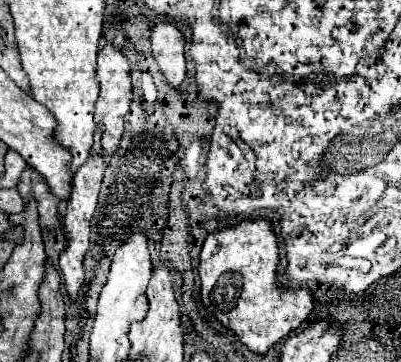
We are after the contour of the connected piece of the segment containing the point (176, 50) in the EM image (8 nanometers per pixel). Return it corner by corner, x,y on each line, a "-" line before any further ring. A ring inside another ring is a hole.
168,20
158,22
152,30
150,44
166,80
174,88
180,86
186,76
186,42
180,28

